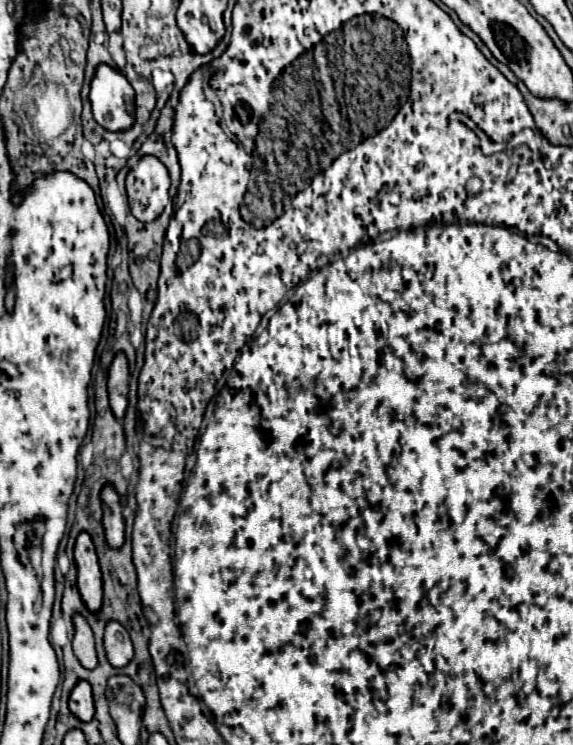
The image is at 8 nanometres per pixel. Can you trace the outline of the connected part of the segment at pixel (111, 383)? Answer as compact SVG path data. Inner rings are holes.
M117 352L113 358L113 364L109 368L107 376L107 390L109 390L109 402L115 418L123 418L125 408L127 408L127 392L129 392L129 368L127 368L127 358L123 352Z

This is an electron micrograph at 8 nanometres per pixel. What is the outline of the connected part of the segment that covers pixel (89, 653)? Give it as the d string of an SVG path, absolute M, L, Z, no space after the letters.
M73 614L73 624L75 624L75 636L73 636L73 652L79 658L79 662L85 668L95 668L97 666L97 654L95 654L95 644L93 644L93 632L87 624L87 620L81 614Z

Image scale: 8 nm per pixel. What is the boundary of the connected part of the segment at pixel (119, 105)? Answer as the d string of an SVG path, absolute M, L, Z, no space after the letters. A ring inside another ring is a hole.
M99 64L91 80L91 108L97 124L105 130L123 130L133 124L133 114L127 102L133 102L135 92L127 78L111 68L109 64Z

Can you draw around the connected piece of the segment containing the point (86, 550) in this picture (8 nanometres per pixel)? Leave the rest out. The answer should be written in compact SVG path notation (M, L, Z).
M81 532L75 542L75 566L77 566L77 588L81 592L83 602L91 612L99 610L103 602L103 586L101 586L101 572L97 564L97 554L87 532Z

